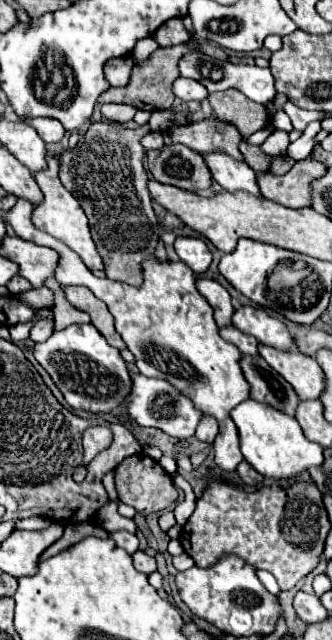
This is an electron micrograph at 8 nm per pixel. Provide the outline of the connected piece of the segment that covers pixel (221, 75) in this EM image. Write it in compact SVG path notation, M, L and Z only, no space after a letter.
M190 52L180 60L180 76L184 78L192 78L196 82L200 82L202 86L206 86L208 92L218 92L218 90L240 90L246 98L266 104L272 102L276 96L276 88L274 88L274 76L268 68L258 68L256 65L240 64L230 61L220 62L214 60L210 56L204 56L200 52Z

